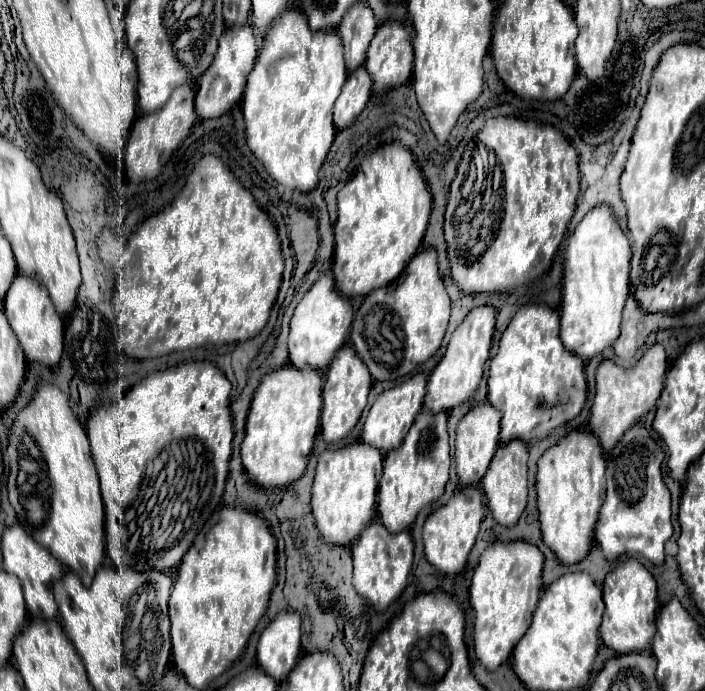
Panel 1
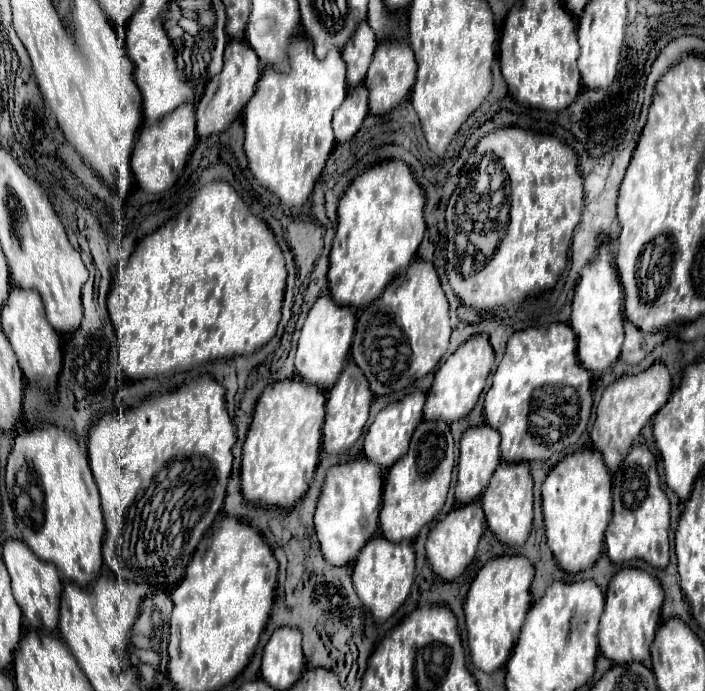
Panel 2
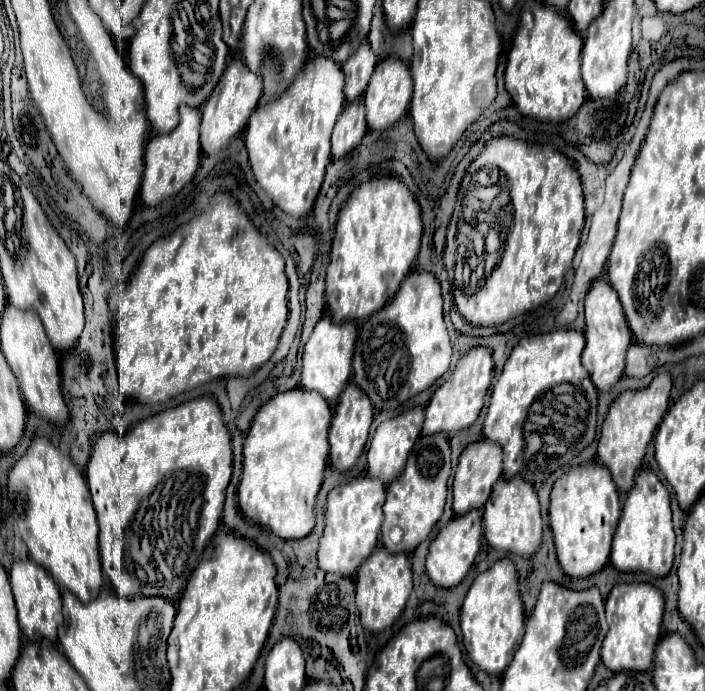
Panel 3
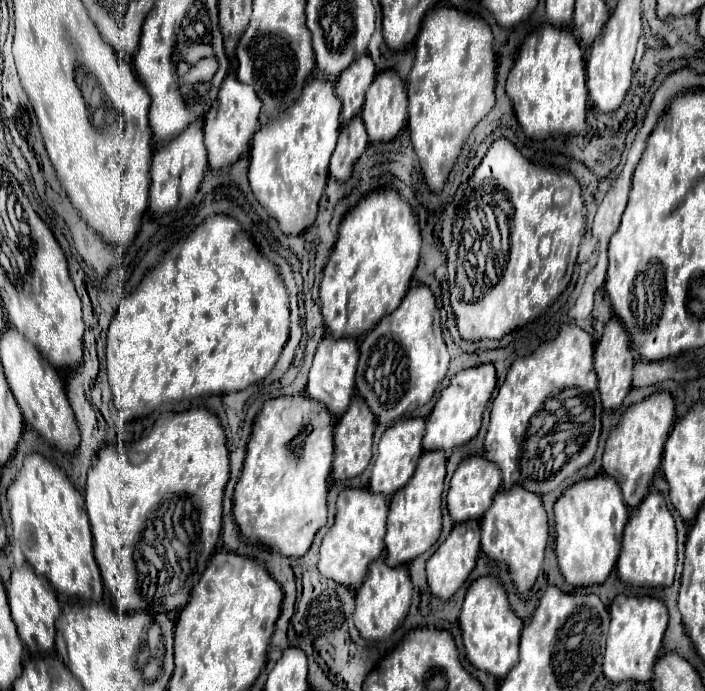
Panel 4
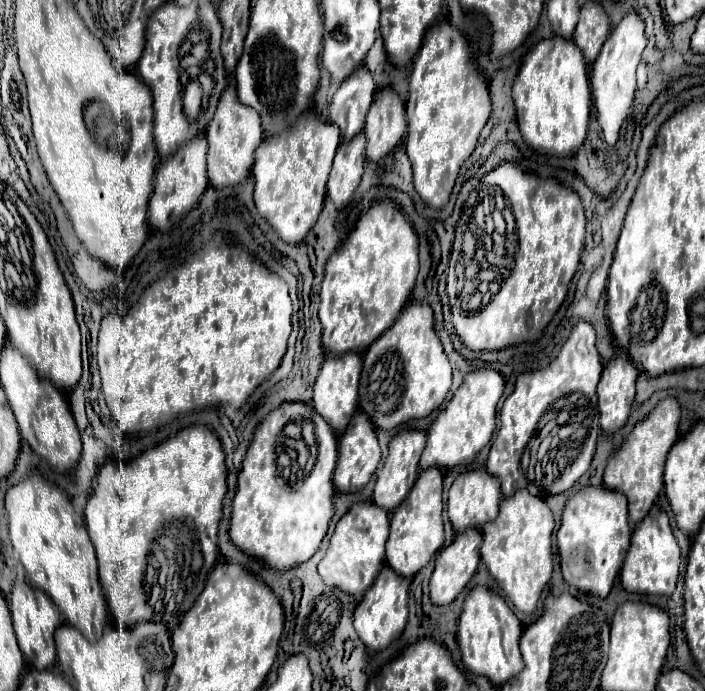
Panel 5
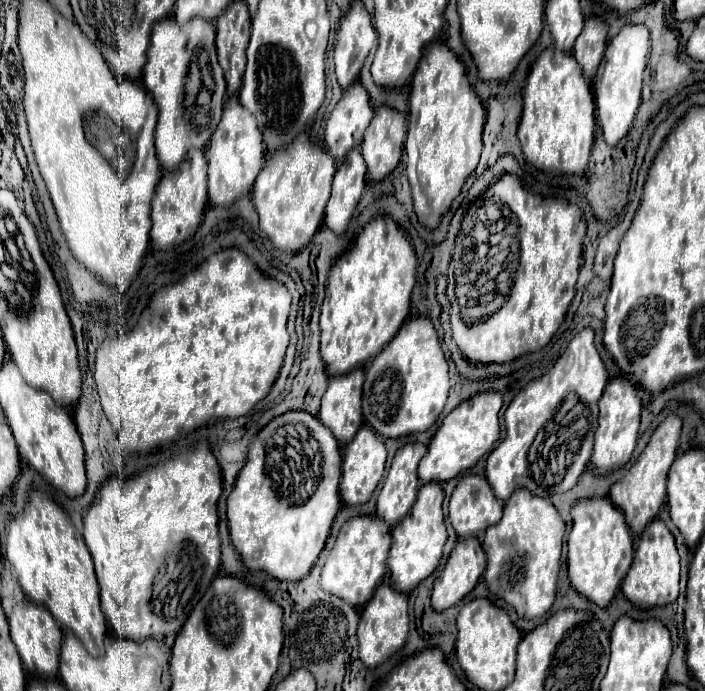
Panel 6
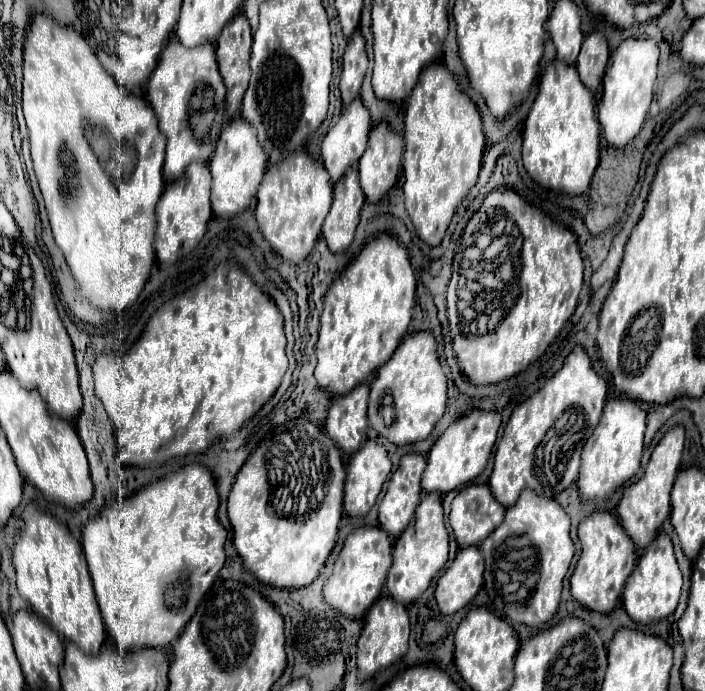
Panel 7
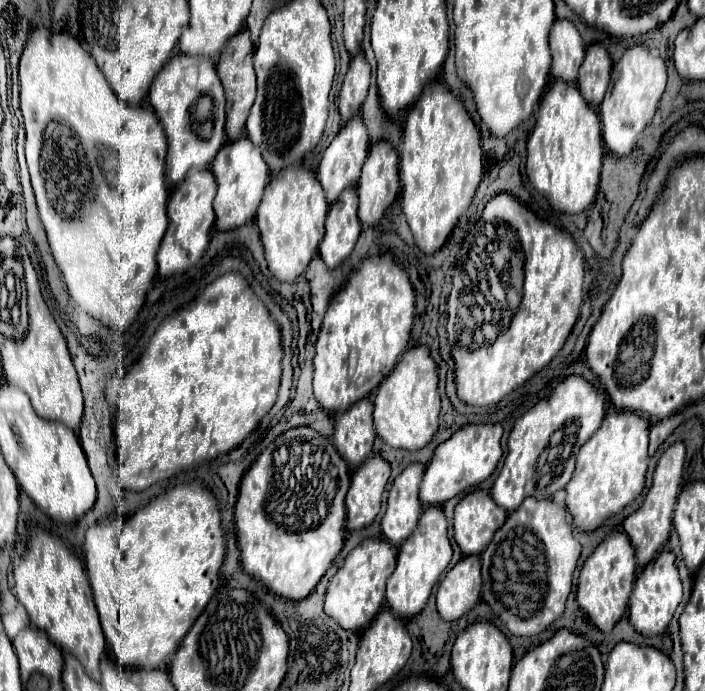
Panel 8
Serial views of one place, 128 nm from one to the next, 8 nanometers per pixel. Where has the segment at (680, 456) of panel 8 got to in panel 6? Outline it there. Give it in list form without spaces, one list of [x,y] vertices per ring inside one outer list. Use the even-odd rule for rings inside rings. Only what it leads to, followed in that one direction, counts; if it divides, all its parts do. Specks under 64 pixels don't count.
[[[668,412],[664,422],[660,422],[658,428],[652,432],[652,436],[650,436],[646,448],[642,450],[642,454],[638,456],[638,460],[626,470],[624,478],[620,478],[610,488],[610,500],[624,512],[626,522],[634,536],[640,536],[640,530],[644,530],[648,520],[654,520],[658,516],[658,510],[666,500],[666,476],[668,476],[670,464],[676,458],[680,428],[682,428],[682,420],[674,412]]]

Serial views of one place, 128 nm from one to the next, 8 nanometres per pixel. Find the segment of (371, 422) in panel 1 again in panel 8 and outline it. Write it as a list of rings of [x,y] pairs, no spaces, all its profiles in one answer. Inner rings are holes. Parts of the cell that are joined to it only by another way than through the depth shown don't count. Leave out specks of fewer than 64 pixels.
[[[414,462],[406,466],[390,486],[386,514],[382,516],[382,532],[394,546],[400,546],[418,524],[418,516],[422,512],[422,504],[418,500],[422,476],[424,464]]]

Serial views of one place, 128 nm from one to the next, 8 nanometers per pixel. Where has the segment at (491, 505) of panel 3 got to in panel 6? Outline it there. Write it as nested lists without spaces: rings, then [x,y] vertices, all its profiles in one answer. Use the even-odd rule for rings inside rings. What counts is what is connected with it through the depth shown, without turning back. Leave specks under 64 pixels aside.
[[[528,488],[516,490],[504,506],[502,520],[486,528],[482,536],[482,546],[488,556],[484,578],[490,592],[510,604],[518,616],[536,618],[548,612],[556,596],[562,538],[564,520],[552,502],[534,496]]]

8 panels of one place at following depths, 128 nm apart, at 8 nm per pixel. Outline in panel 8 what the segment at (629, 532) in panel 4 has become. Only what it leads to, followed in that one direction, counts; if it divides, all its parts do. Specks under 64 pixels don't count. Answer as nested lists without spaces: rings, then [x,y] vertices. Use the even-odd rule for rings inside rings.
[[[662,548],[656,558],[652,558],[638,574],[630,600],[628,600],[628,618],[630,624],[646,636],[662,634],[668,626],[668,622],[674,616],[674,610],[678,608],[682,600],[682,582],[676,568],[676,556],[670,552],[670,548]]]

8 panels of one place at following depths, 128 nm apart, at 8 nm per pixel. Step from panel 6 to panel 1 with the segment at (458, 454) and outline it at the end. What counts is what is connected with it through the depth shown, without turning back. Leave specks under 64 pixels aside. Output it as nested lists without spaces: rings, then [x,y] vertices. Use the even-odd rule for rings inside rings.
[[[480,306],[480,308],[472,308],[470,314],[464,318],[464,322],[460,326],[456,326],[456,330],[450,336],[450,342],[446,344],[442,360],[432,370],[430,380],[428,380],[428,392],[424,398],[424,406],[430,412],[450,410],[450,408],[458,406],[460,402],[472,398],[472,394],[476,392],[476,388],[482,380],[484,364],[490,358],[496,316],[498,316],[498,312],[494,306]]]

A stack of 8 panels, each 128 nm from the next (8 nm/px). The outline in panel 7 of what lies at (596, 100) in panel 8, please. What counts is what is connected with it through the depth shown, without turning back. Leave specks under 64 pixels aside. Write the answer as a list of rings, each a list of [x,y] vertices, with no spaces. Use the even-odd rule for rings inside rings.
[[[592,30],[590,34],[584,36],[580,56],[576,60],[576,68],[578,68],[580,80],[584,82],[584,86],[588,86],[588,90],[596,92],[600,88],[600,80],[604,76],[608,56],[610,56],[610,50],[602,32]]]

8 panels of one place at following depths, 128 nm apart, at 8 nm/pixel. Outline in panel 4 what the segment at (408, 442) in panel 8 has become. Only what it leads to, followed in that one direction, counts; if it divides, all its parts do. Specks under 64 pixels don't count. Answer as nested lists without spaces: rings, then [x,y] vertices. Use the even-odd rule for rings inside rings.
[[[412,286],[402,304],[384,316],[360,342],[360,364],[356,370],[356,390],[368,402],[380,422],[390,422],[426,404],[448,372],[450,354],[446,350],[430,286]]]

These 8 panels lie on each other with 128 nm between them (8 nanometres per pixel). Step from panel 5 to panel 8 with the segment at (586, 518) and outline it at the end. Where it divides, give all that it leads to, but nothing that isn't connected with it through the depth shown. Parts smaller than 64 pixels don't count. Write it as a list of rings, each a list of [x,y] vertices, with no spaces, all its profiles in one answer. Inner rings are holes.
[[[614,530],[604,536],[604,540],[596,546],[596,550],[584,562],[578,576],[576,602],[592,620],[592,624],[602,632],[610,632],[614,624],[624,616],[628,606],[628,596],[632,592],[632,584],[636,578],[636,570],[638,570],[636,554],[628,536]]]

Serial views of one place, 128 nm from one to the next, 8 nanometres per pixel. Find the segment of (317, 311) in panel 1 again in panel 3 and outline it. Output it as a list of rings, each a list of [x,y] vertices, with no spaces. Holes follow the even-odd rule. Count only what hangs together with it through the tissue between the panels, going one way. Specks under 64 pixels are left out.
[[[328,312],[316,322],[310,340],[304,346],[302,354],[302,382],[300,386],[306,390],[314,390],[324,396],[330,404],[336,402],[336,396],[344,390],[344,384],[350,382],[352,374],[352,354],[356,342],[356,324],[354,322],[334,322]]]

